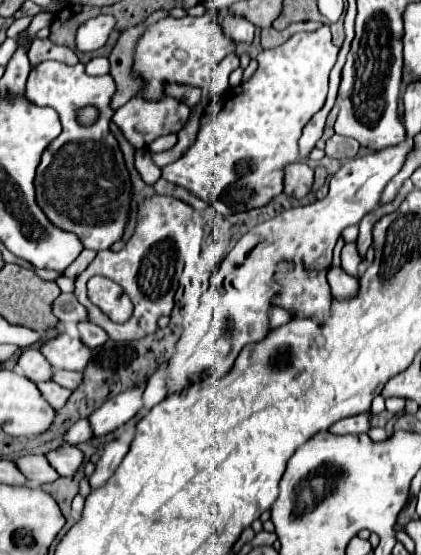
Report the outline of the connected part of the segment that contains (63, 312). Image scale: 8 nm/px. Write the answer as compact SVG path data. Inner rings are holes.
M60 294L54 302L54 314L65 322L84 322L88 318L88 310L78 302L74 294Z

